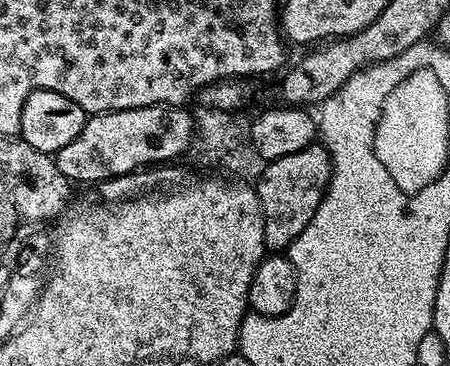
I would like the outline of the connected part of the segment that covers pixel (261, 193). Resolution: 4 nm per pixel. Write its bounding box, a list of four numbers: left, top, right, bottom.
[254,144,332,252]

